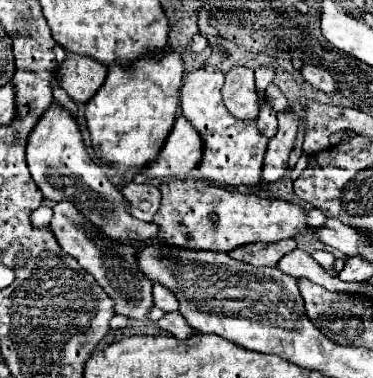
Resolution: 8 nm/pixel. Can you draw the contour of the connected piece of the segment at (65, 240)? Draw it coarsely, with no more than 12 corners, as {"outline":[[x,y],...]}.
{"outline":[[71,203],[51,231],[115,301],[147,319],[153,283],[129,245],[105,239]]}

